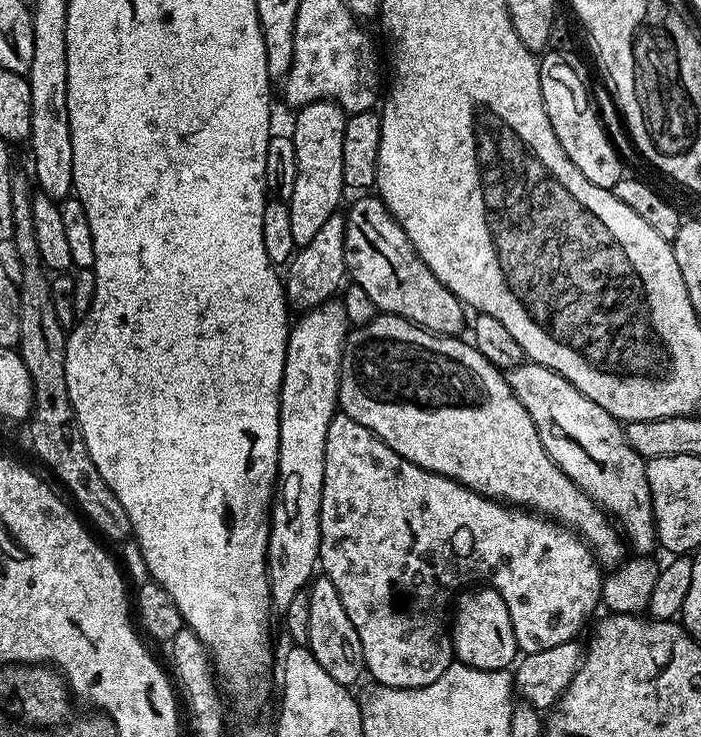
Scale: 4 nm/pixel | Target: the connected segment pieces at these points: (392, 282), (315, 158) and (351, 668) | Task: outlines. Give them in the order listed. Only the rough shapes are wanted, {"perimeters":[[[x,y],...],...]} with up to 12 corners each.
{"perimeters":[[[379,195],[346,208],[346,266],[381,313],[459,337],[465,304]],[[330,100],[295,113],[298,178],[287,200],[303,246],[346,192],[348,116]],[[317,575],[307,589],[307,648],[349,686],[365,675],[358,630]]]}

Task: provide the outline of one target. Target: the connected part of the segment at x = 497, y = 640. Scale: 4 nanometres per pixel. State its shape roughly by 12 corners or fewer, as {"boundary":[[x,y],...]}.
{"boundary":[[498,590],[461,591],[450,616],[452,654],[504,670],[518,649]]}

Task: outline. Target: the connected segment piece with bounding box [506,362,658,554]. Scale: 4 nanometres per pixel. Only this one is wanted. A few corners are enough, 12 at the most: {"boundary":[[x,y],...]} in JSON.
{"boundary":[[507,369],[550,458],[629,549],[657,547],[648,465],[562,374]]}

